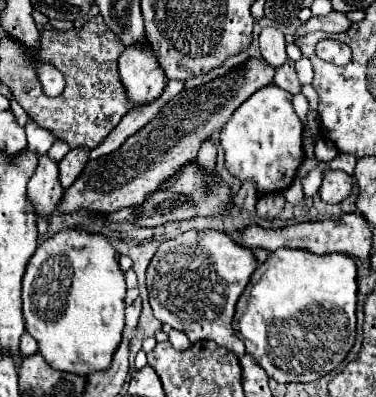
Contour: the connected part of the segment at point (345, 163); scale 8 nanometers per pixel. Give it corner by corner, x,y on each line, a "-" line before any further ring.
339,153
335,159
331,159
329,163
327,163
327,169
341,169
341,171
345,171
345,173
353,173
353,169
355,169
355,163
357,163
357,159
353,157
353,155
343,155
343,153

